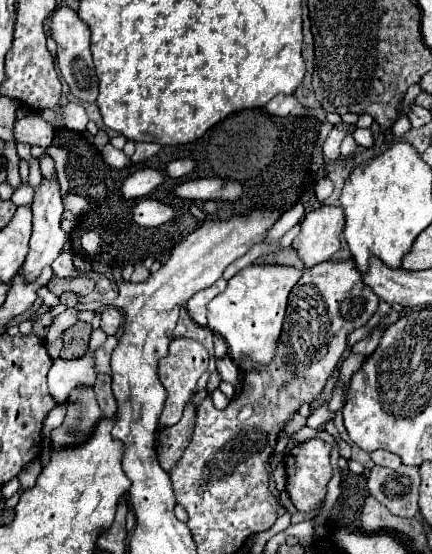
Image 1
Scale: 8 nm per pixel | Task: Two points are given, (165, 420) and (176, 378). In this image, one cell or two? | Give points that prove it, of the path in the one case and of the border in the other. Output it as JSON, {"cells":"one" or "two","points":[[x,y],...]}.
{"cells":"one","points":[[179,402]]}

